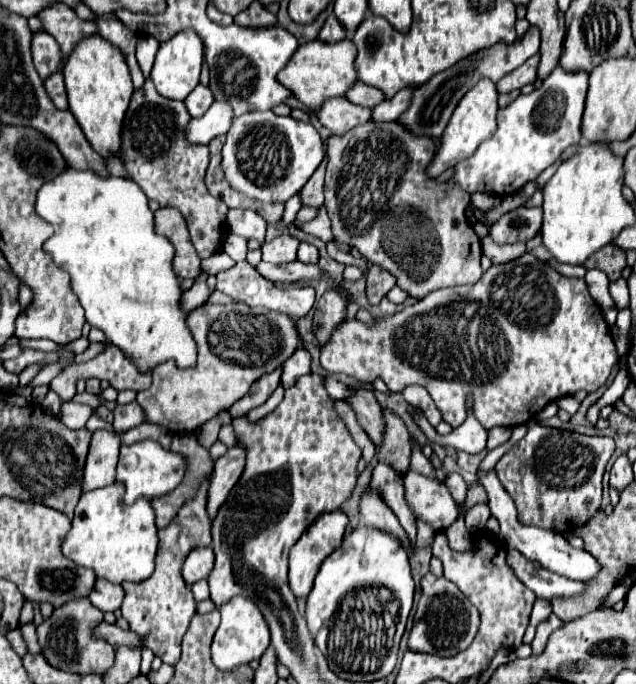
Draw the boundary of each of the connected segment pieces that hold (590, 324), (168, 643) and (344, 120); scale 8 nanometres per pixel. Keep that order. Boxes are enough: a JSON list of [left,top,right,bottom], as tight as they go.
[[320,253,618,429],[122,481,212,665],[318,97,372,135]]

